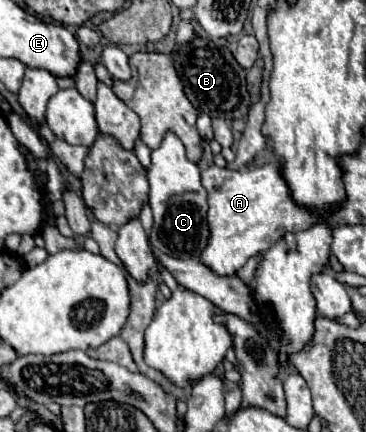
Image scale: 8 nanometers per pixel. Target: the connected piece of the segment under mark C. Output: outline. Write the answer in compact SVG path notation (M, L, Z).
M167 133L161 147L151 151L151 167L147 169L147 177L151 183L149 205L155 217L151 231L153 249L179 259L199 259L209 239L209 225L205 219L207 191L201 187L199 167L187 161L185 147L173 133Z

